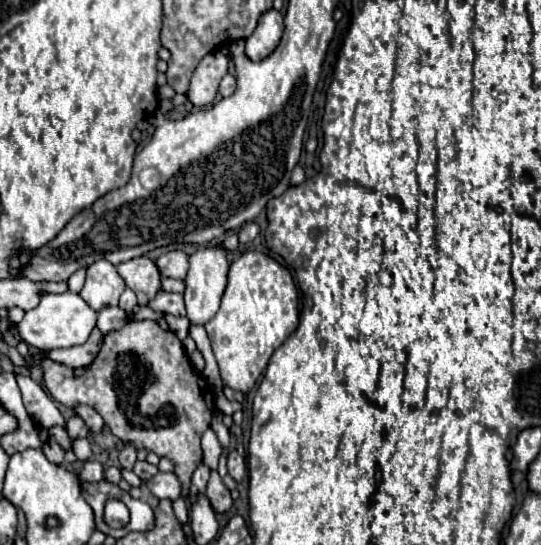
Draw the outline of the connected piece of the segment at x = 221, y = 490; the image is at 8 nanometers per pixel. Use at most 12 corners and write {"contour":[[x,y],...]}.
{"contour":[[211,470],[207,498],[217,514],[231,508],[231,494]]}

